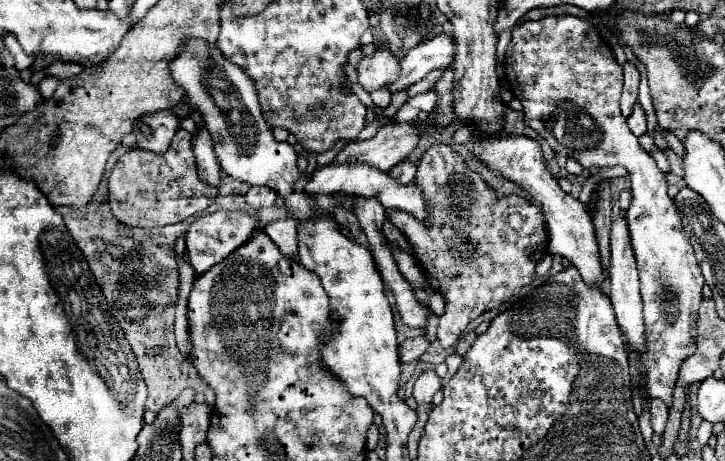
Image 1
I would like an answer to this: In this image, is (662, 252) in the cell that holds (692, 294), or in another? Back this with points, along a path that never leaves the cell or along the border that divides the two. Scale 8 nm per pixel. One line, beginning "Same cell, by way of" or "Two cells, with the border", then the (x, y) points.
Same cell, by way of (675, 272)

